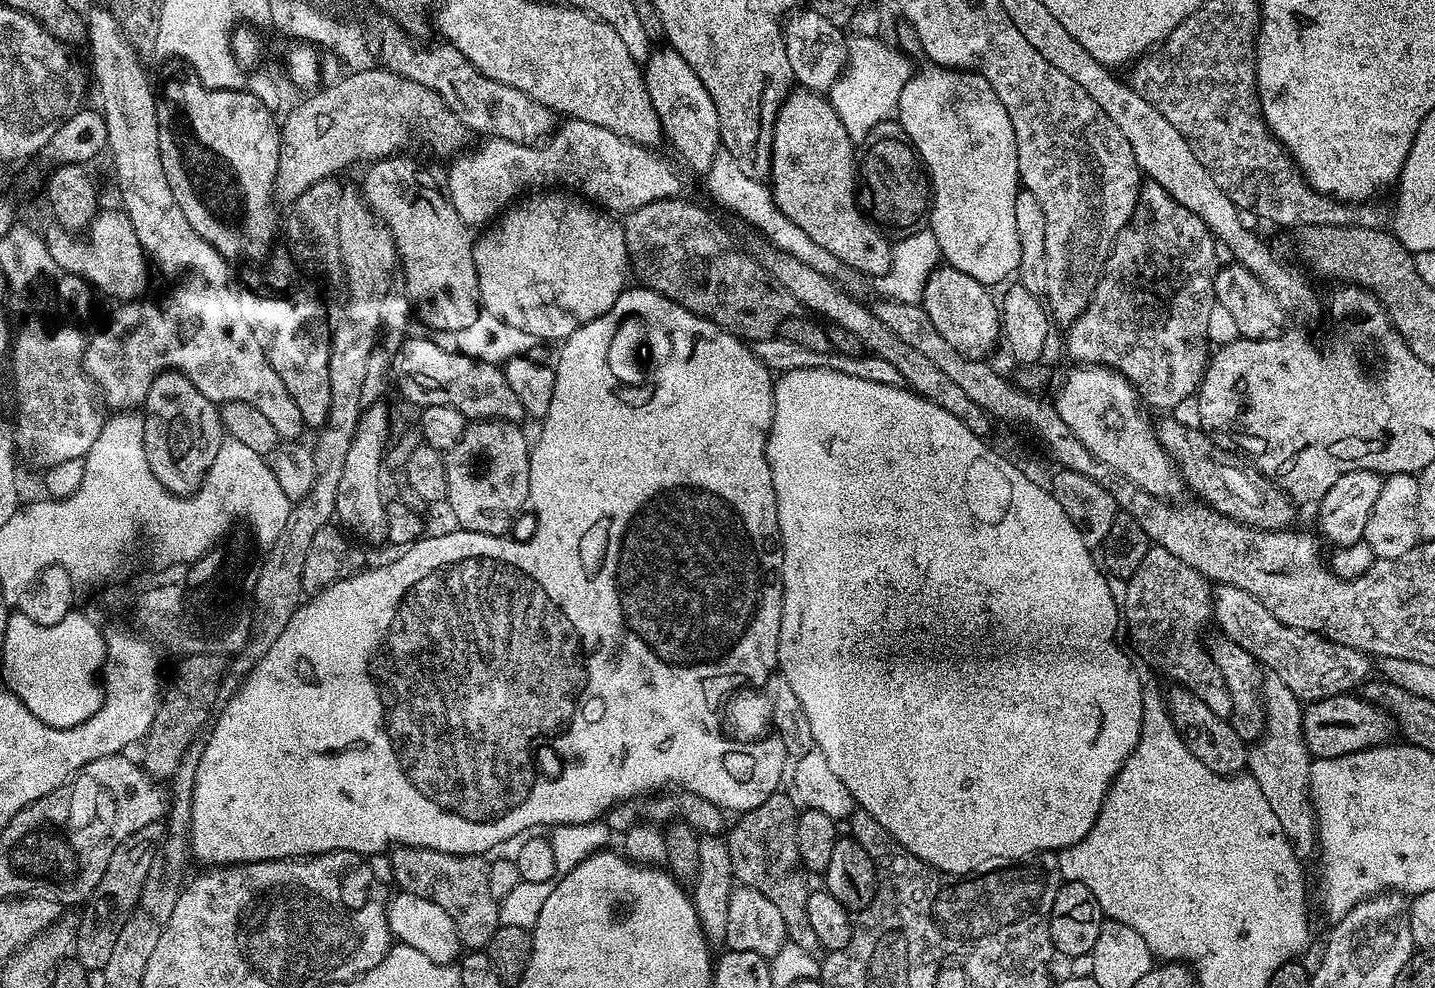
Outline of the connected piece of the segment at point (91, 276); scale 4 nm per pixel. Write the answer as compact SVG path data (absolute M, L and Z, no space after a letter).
M115 210L99 211L94 218L89 221L86 234L88 240L76 237L71 231L45 233L47 244L47 257L53 261L61 273L74 274L83 278L89 285L97 286L102 290L108 290L115 284L117 278L121 277L122 252L124 250L124 240L129 233L130 227L128 218L124 211Z

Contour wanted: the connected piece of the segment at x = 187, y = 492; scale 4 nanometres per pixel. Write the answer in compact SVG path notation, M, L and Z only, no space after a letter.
M159 372L149 386L144 401L145 454L155 478L171 495L192 496L200 490L206 473L216 462L214 446L224 430L219 409L183 374Z

